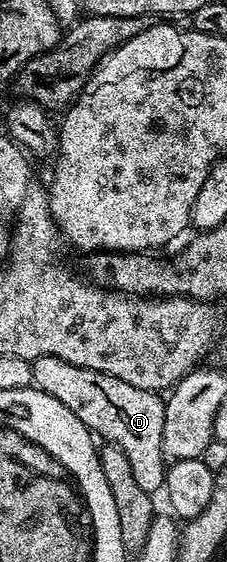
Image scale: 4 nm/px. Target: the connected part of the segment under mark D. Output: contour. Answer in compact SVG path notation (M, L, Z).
M40 356L31 361L30 367L37 389L48 392L48 396L56 396L64 408L76 412L91 434L121 448L124 456L128 456L128 464L132 464L134 479L144 492L154 496L157 490L159 493L163 489L167 468L162 456L166 404L161 393L124 384L124 380L116 380L116 376L80 368L56 356Z

